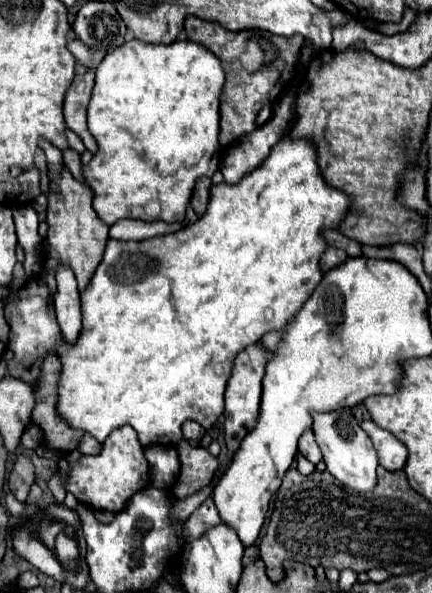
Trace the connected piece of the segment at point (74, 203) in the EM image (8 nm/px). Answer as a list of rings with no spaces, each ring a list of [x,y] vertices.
[[[68,169],[62,171],[62,177],[54,183],[50,183],[50,191],[48,191],[48,237],[44,241],[44,267],[40,273],[40,279],[46,281],[48,289],[50,289],[50,299],[56,293],[56,271],[62,265],[68,265],[76,279],[78,279],[78,289],[80,293],[84,293],[84,289],[88,287],[98,263],[102,261],[104,255],[104,247],[108,241],[108,225],[102,223],[102,219],[94,213],[92,209],[92,189],[84,183],[78,183]]]

